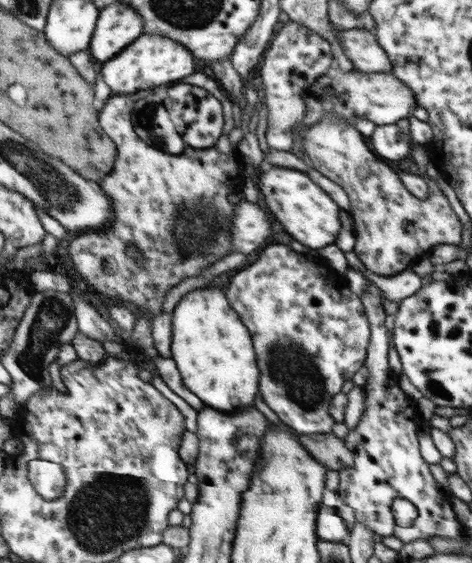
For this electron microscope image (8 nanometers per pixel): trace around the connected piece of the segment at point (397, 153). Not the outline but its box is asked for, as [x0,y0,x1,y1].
[369,124,411,162]

